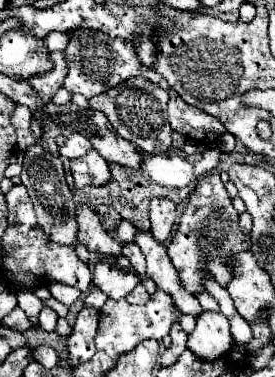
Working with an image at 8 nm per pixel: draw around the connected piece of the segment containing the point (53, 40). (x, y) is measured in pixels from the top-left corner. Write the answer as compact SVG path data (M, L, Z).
M51 32L49 36L43 38L43 42L51 52L55 52L55 50L63 50L67 46L67 36L63 32Z

